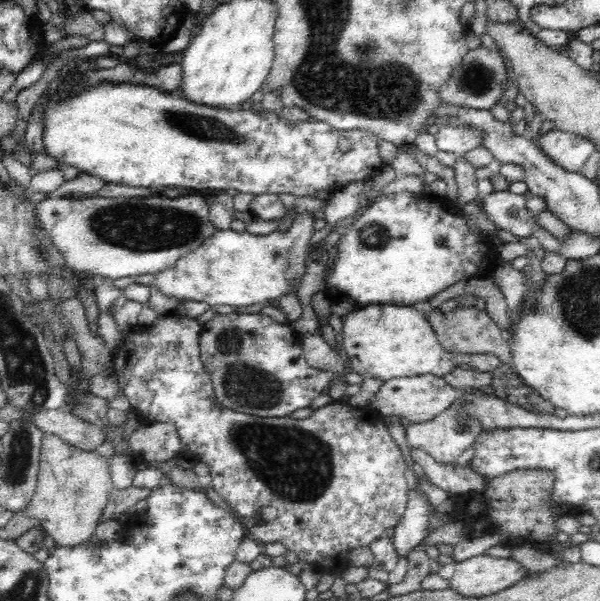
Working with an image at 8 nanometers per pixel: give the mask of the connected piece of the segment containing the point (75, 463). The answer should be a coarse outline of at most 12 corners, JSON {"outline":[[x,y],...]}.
{"outline":[[42,435],[23,511],[55,546],[95,539],[109,461]]}

